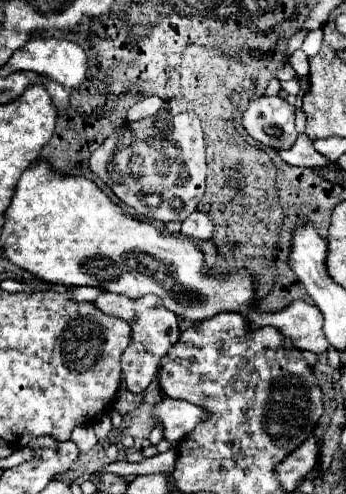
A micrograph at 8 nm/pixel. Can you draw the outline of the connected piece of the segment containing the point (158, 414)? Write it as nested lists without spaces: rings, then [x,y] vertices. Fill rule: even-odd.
[[[163,398],[153,406],[155,426],[163,428],[163,438],[171,446],[175,446],[185,434],[189,434],[203,418],[207,418],[207,412],[203,408],[183,400]]]

